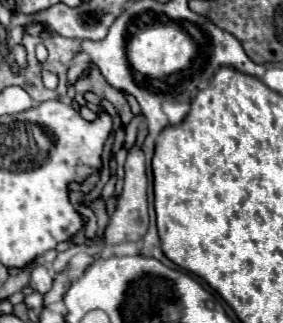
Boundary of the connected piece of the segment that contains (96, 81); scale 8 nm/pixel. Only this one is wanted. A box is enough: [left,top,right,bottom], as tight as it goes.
[74,63,132,125]

